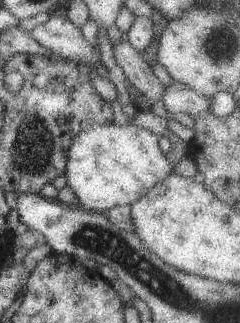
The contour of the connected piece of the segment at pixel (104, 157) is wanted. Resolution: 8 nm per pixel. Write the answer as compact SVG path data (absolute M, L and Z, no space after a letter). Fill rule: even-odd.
M95 125L81 131L73 139L68 152L64 174L66 186L77 194L79 202L89 211L104 213L116 206L132 205L147 194L157 182L161 182L163 178L173 173L174 166L169 162L167 155L161 151L159 139L160 135L157 133L137 125Z

